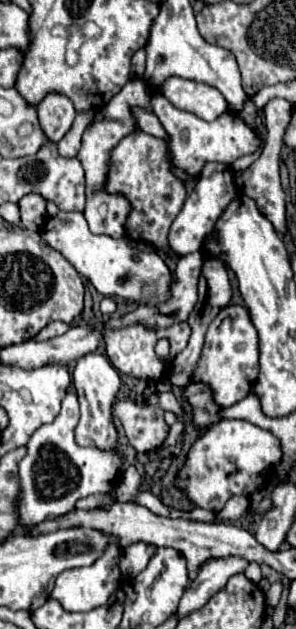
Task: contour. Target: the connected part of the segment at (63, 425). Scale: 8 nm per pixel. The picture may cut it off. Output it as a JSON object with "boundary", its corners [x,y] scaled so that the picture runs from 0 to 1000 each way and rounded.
{"boundary":[[[230,623],[209,636],[209,652],[189,661],[182,671],[149,674],[128,680],[101,700],[95,700],[95,722],[68,734],[68,795],[61,795],[61,830],[74,836],[115,836],[169,820],[209,820],[209,814],[236,814],[250,808],[264,792],[284,792],[297,785],[365,785],[392,766],[412,760],[412,738],[419,722],[405,712],[385,715],[345,715],[345,712],[277,712],[250,703],[250,680],[264,674],[264,633],[250,623]]]}

